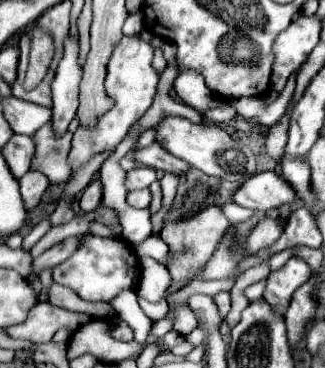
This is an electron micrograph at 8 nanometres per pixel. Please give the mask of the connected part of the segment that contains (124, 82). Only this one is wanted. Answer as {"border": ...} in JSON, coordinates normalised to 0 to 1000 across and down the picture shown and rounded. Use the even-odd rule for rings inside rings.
{"border":[[[378,98],[372,114],[354,120],[342,158],[329,168],[329,207],[323,207],[323,250],[348,272],[348,288],[342,299],[329,299],[317,315],[298,321],[286,348],[243,342],[237,359],[225,364],[225,397],[212,413],[218,473],[231,473],[255,446],[268,446],[280,424],[360,402],[360,391],[385,375],[391,353],[403,348],[403,337],[422,332],[452,304],[489,223],[489,201],[465,179],[471,141],[477,141],[471,125],[434,109],[428,98]]]}

